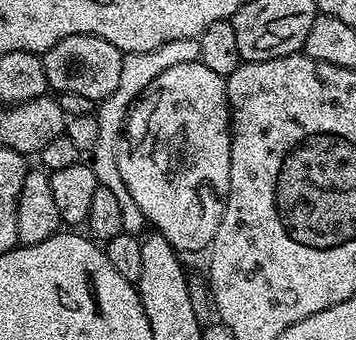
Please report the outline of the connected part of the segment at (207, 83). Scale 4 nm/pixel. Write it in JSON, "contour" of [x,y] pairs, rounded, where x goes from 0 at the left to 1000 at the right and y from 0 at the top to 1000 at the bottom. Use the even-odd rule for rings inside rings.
{"contour":[[[562,176],[458,209],[374,300],[331,444],[334,506],[388,612],[388,629],[455,685],[500,747],[584,735],[626,644],[649,515],[649,324],[629,224]]]}

